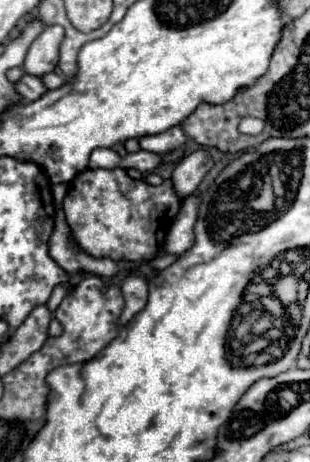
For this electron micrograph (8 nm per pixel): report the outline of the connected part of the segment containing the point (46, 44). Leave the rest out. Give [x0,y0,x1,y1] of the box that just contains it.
[23,24,63,78]

